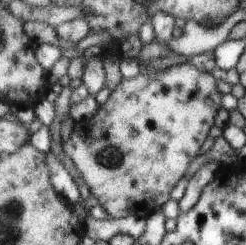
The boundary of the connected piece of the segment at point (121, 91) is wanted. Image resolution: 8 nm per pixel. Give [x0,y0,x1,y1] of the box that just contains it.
[63,63,223,218]

